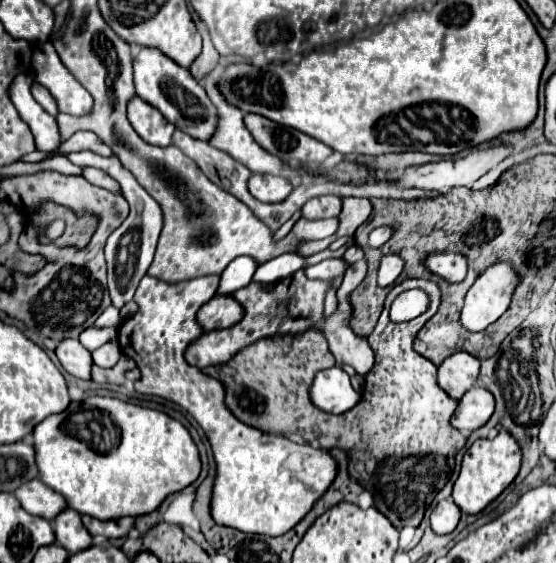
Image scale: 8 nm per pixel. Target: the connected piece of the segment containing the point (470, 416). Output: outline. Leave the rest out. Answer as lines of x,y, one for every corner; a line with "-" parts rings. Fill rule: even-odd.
473,387
459,399
459,407
457,407
451,423
459,431
469,433
469,431
483,427
489,421
489,417
493,415
493,411
495,411
495,397
491,395
491,391

